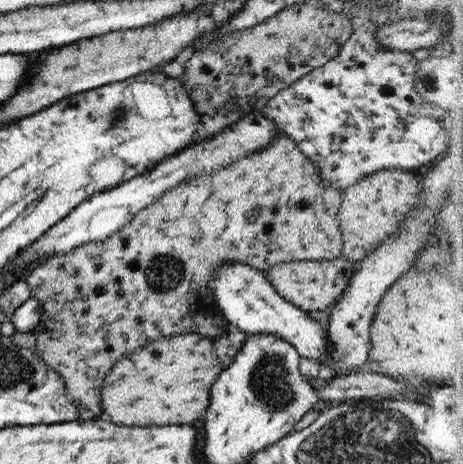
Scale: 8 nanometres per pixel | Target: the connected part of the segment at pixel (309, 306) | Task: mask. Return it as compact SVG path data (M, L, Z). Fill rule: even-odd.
M342 257L324 263L295 261L277 264L263 270L262 274L284 301L295 305L304 312L325 311L333 306L333 302L337 302L337 298L341 298L351 274L353 274L353 264Z

